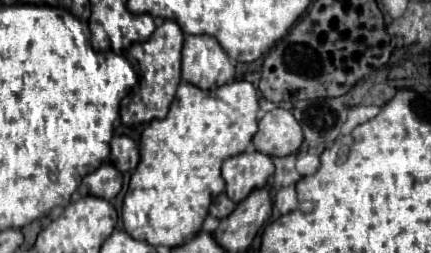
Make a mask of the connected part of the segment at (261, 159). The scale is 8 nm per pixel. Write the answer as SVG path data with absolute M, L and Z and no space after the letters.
M241 153L229 157L221 167L221 177L225 181L225 193L233 203L243 201L253 189L259 189L273 175L275 167L265 153Z

